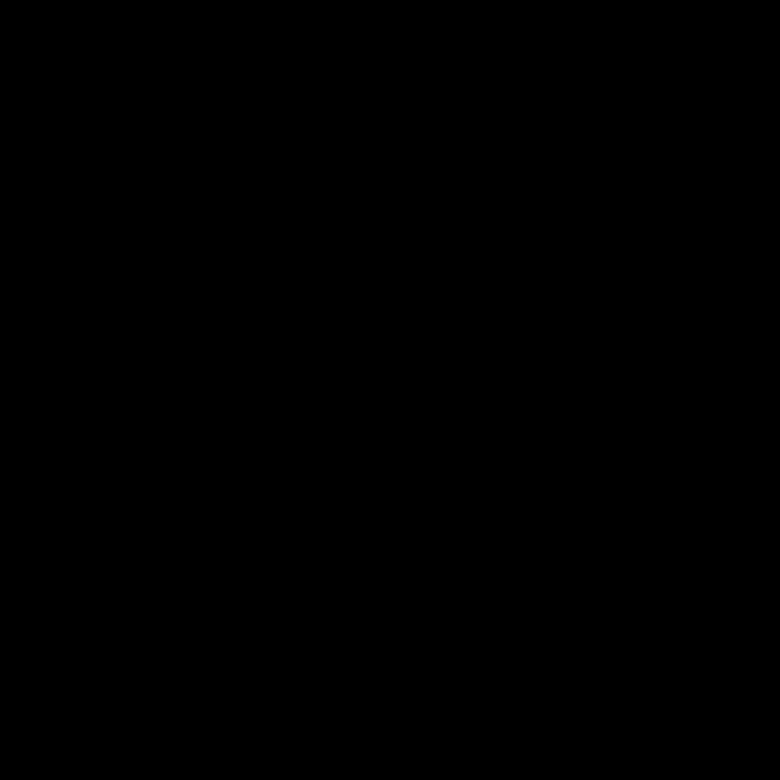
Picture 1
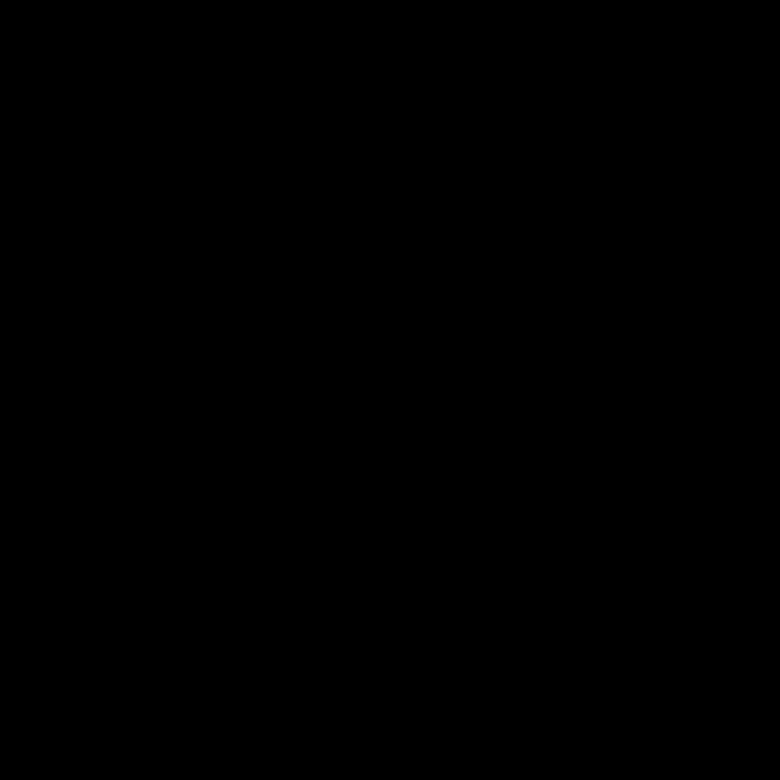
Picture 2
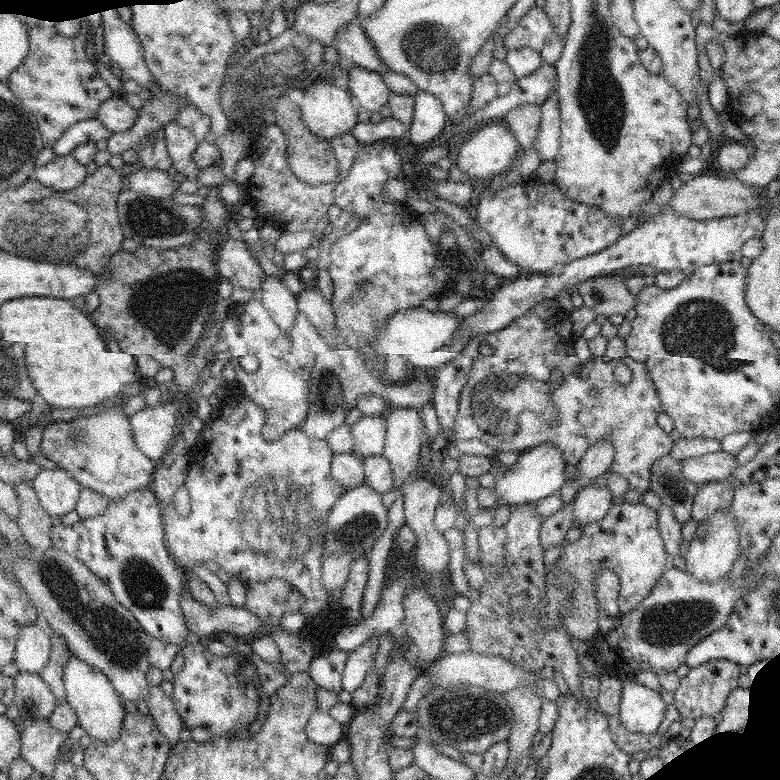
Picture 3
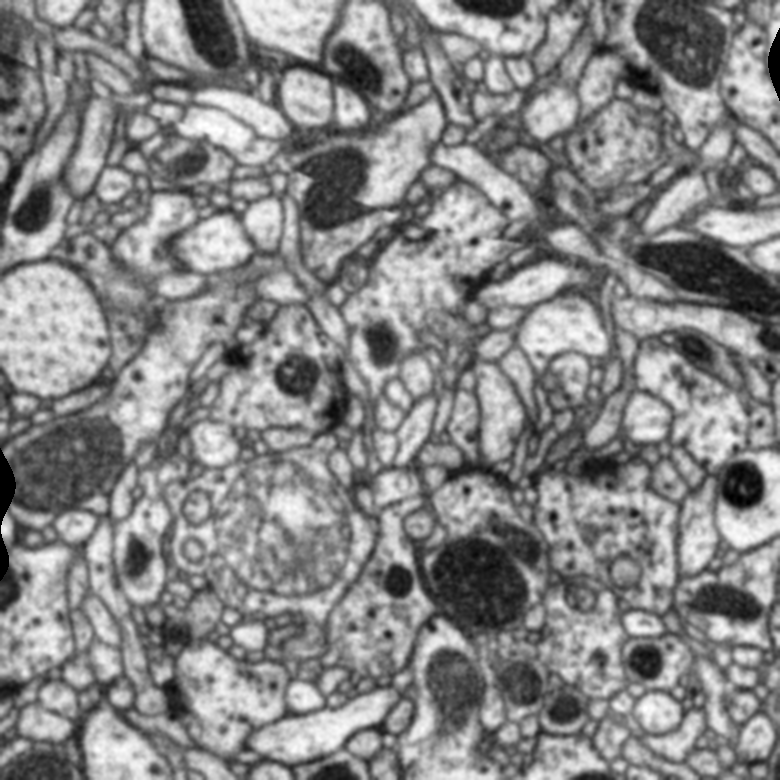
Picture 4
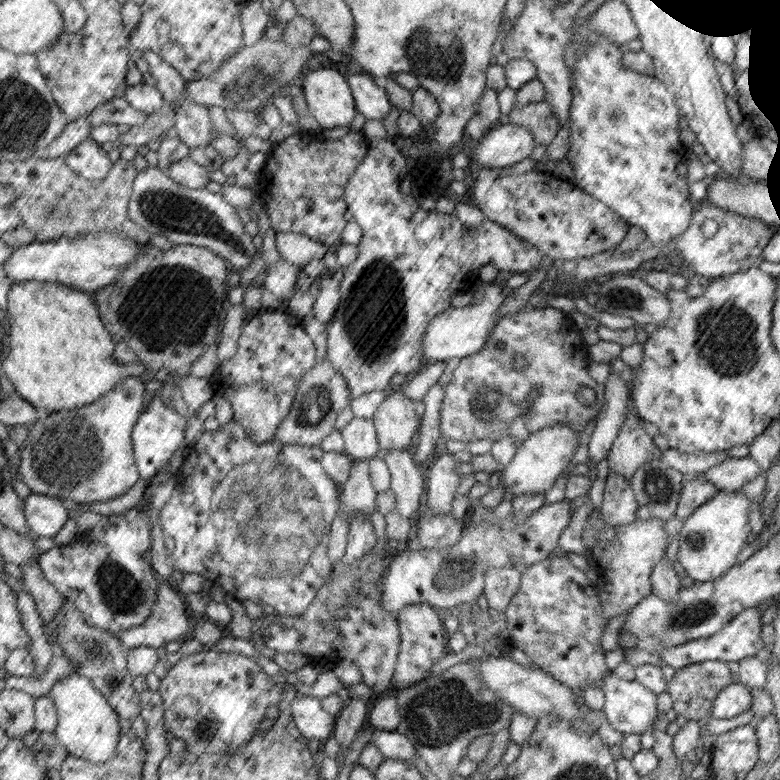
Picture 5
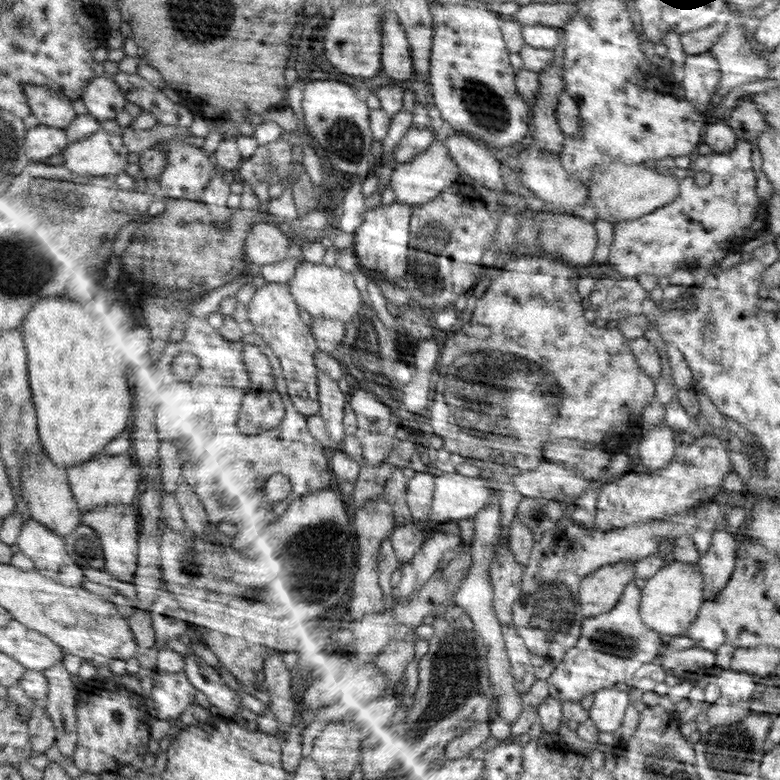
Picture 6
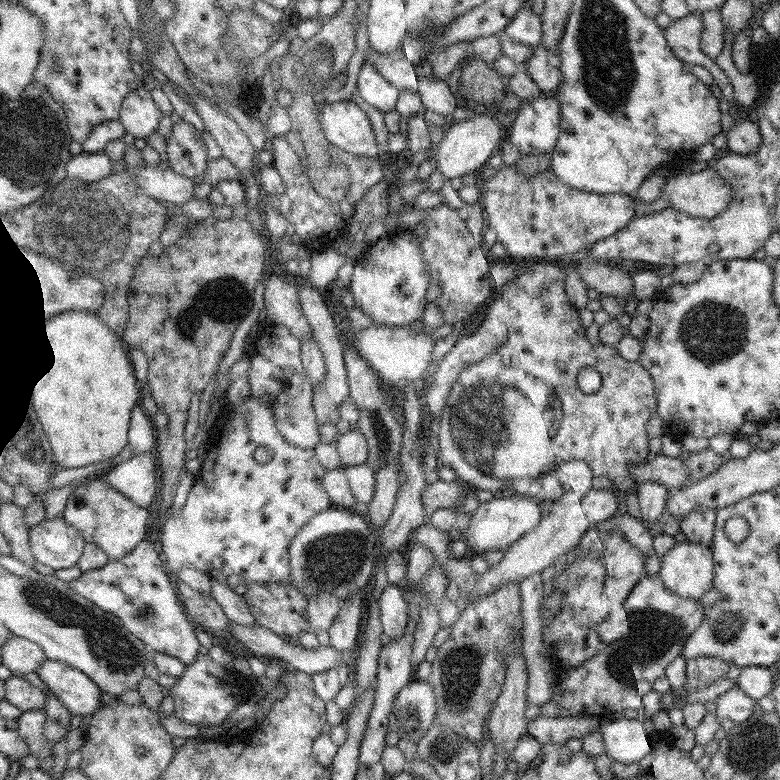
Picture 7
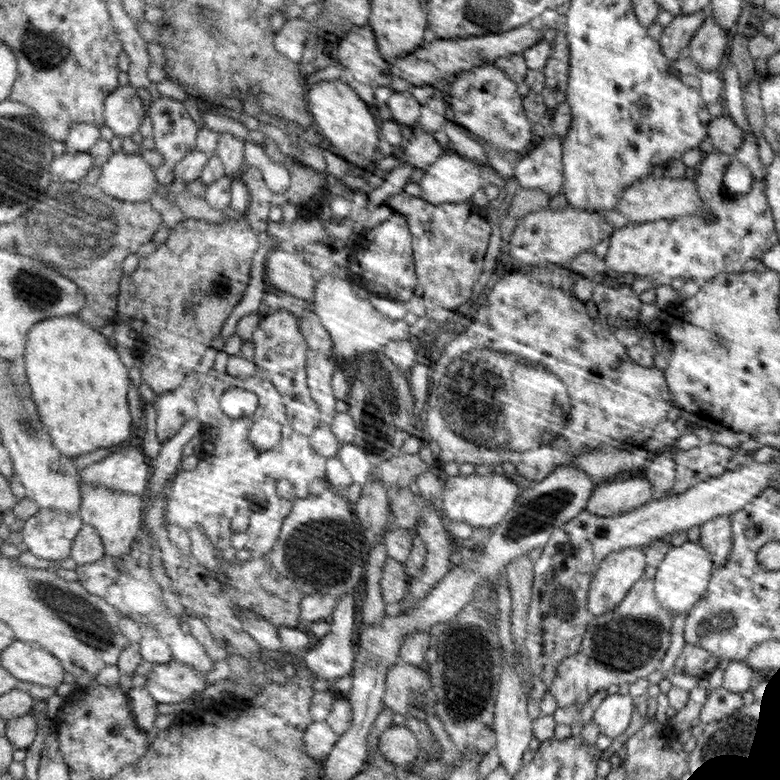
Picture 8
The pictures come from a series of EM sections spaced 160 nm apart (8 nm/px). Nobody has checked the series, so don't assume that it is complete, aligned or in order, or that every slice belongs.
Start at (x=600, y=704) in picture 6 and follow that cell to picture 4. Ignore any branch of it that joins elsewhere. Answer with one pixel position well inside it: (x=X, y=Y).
(x=657, y=713)

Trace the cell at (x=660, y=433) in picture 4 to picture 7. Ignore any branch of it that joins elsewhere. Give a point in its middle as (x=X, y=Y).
(x=493, y=526)

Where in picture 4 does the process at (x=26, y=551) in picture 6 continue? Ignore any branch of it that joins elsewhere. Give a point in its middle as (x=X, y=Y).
(x=76, y=526)

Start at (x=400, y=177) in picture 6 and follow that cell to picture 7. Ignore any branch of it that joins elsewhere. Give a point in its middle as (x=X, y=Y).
(x=467, y=147)

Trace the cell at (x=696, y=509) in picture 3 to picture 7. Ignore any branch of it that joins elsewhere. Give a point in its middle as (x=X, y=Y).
(x=697, y=526)

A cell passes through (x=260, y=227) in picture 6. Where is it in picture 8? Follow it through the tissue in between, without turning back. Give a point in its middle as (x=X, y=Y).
(x=288, y=274)

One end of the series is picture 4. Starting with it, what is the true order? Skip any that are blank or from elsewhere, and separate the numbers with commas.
4, 5, 3, 7, 8, 6

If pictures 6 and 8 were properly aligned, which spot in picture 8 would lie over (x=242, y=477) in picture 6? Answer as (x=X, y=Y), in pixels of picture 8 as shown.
(x=246, y=485)

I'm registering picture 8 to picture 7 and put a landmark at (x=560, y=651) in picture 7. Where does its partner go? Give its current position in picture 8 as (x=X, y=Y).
(x=563, y=626)

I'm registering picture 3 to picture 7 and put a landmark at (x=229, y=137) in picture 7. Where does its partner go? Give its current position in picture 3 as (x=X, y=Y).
(x=199, y=129)

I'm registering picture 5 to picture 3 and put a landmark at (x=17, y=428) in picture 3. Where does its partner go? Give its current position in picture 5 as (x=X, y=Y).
(x=7, y=445)

